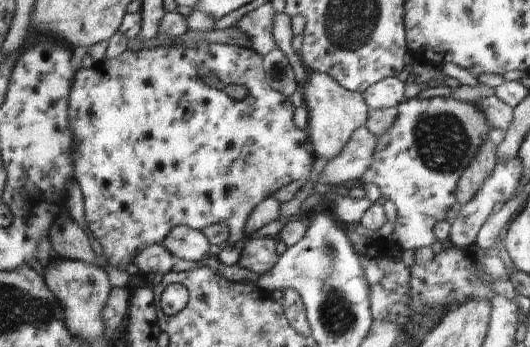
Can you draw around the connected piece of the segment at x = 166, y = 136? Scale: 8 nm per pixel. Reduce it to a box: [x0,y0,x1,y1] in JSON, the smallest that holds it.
[71,43,315,269]

